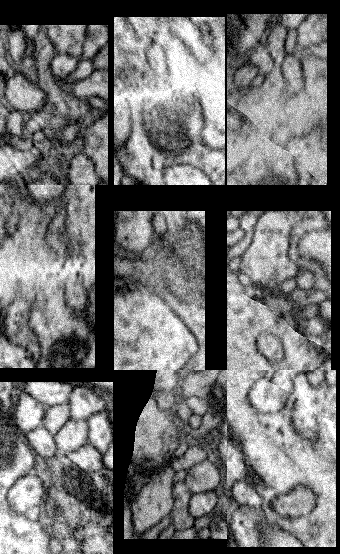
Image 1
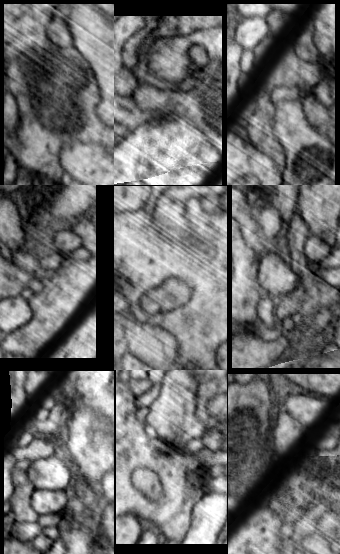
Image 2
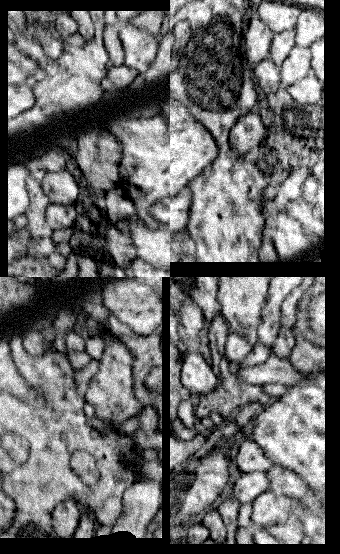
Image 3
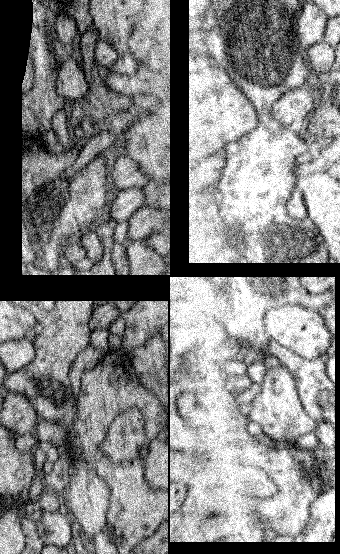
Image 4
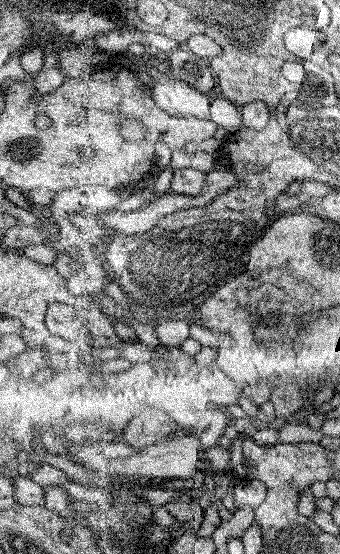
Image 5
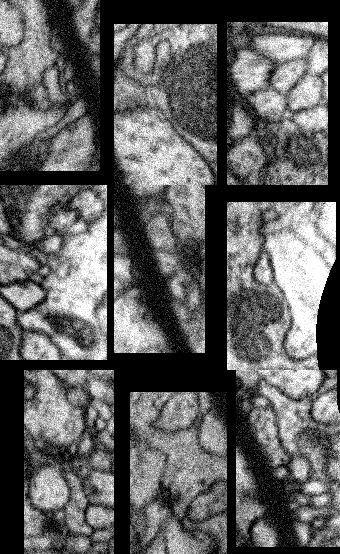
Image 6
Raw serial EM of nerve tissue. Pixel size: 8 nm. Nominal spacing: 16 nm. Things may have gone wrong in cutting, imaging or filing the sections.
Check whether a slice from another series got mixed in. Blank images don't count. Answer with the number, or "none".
5

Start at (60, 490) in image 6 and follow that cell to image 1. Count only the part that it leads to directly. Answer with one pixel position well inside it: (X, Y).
(153, 503)

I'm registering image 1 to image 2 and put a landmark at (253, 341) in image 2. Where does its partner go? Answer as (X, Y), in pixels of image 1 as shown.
(4, 151)

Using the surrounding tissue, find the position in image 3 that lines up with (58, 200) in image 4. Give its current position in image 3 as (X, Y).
(184, 482)

